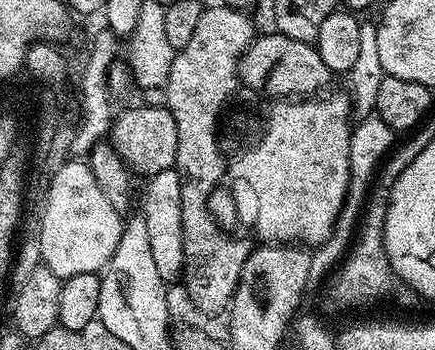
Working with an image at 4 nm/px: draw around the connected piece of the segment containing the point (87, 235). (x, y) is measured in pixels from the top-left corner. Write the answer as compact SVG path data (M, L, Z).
M67 160L53 173L44 194L42 261L64 280L81 274L98 274L116 252L116 244L120 244L123 215L108 204L85 161Z

